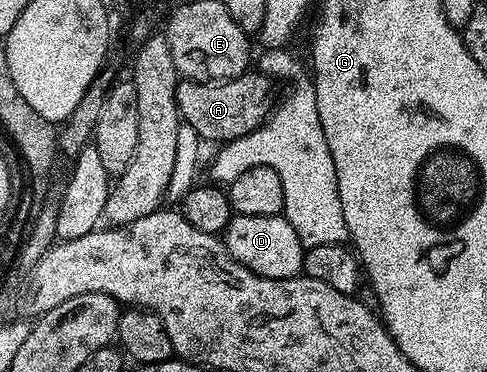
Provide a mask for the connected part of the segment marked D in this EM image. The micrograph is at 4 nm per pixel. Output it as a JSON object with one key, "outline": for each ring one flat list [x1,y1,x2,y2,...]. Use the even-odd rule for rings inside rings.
{"outline":[[284,215,231,216,226,232,221,234,220,240,232,259,239,261,245,269,258,277,287,281,289,277,296,277,302,273,302,260,306,249,300,235,296,235,296,227,292,227,292,223,288,223]]}

